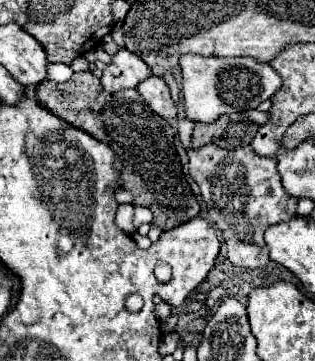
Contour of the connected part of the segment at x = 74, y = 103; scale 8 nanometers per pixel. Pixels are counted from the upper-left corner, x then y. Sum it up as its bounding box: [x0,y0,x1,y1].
[35,70,199,230]

